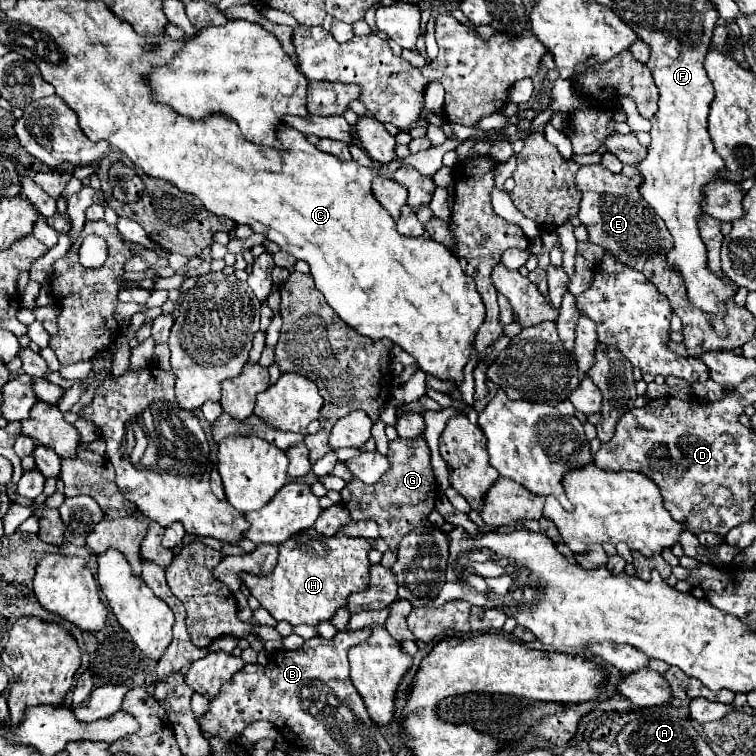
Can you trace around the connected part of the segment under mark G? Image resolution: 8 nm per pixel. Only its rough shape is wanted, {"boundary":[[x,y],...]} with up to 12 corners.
{"boundary":[[398,437],[375,485],[353,479],[351,519],[373,519],[397,551],[425,531],[437,483],[423,439]]}

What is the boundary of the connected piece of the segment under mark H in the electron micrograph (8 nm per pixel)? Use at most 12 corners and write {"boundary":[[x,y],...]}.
{"boundary":[[309,527],[239,577],[273,619],[317,625],[367,587],[367,539]]}

